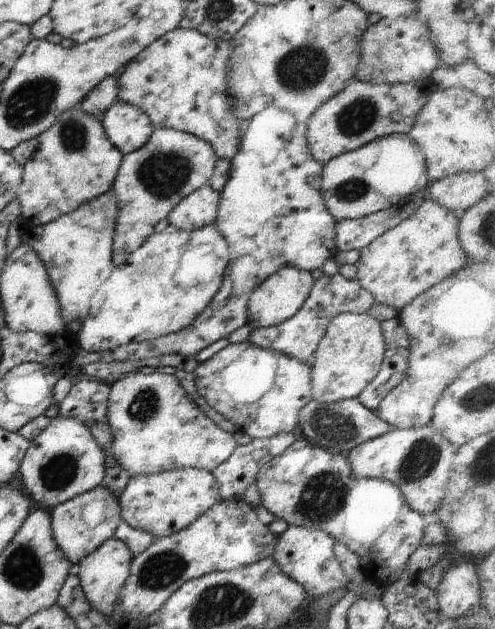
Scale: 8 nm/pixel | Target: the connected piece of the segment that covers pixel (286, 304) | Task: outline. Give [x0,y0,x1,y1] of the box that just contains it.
[247,267,314,330]

